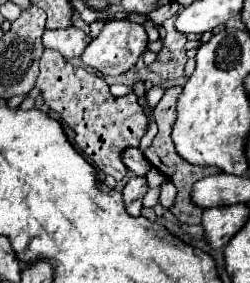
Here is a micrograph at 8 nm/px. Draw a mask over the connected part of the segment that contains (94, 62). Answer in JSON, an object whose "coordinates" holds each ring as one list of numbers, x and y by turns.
{"coordinates":[[128,19,108,21,100,35,82,53,82,63,102,75,120,75,132,69,148,45,146,29]]}

